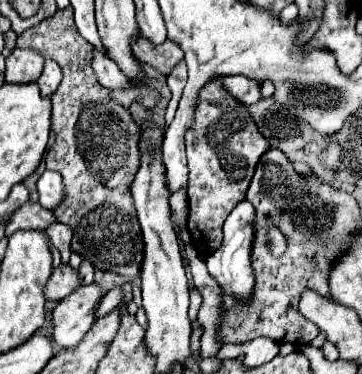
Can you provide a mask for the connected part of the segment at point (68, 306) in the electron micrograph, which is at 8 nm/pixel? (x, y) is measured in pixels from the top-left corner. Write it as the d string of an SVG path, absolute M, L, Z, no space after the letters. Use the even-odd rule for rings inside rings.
M92 283L78 287L54 307L52 333L48 333L54 341L54 353L76 347L82 341L84 333L96 321L96 307L100 299L100 287Z

